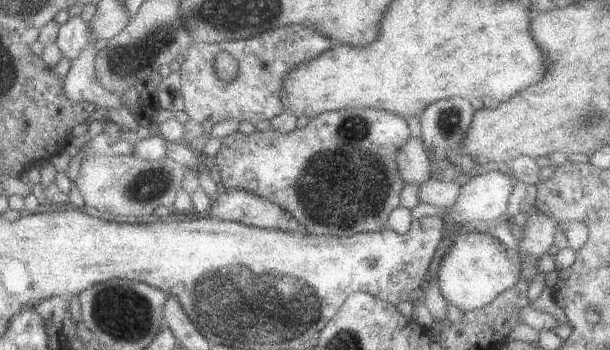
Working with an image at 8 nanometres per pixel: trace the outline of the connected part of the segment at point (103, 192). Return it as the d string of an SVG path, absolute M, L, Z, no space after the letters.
M97 155L82 160L79 175L74 183L86 204L92 209L108 216L154 216L158 206L166 206L173 210L177 196L182 190L182 182L186 171L185 164L166 158L149 161L132 155Z

